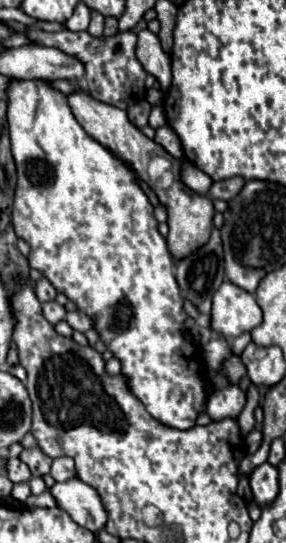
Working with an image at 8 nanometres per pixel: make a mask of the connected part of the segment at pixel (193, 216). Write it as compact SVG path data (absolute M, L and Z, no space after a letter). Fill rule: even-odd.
M175 182L171 188L161 190L157 196L159 196L161 204L167 208L167 214L169 214L167 246L169 246L175 260L179 260L181 256L187 256L189 252L197 250L201 244L205 244L209 240L209 234L211 234L211 228L213 228L213 214L215 214L213 200L209 196L197 194L197 192L189 190L187 186L183 186L181 182Z

